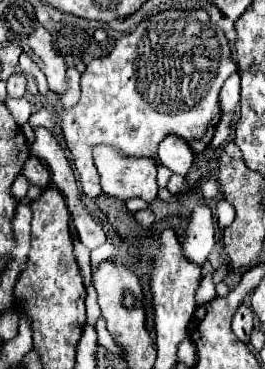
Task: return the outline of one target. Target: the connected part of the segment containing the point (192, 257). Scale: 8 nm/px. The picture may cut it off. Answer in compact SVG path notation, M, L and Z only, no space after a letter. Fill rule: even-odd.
M199 205L193 209L185 235L181 235L181 247L187 261L195 265L203 265L211 247L215 245L215 223L213 211L207 205Z

